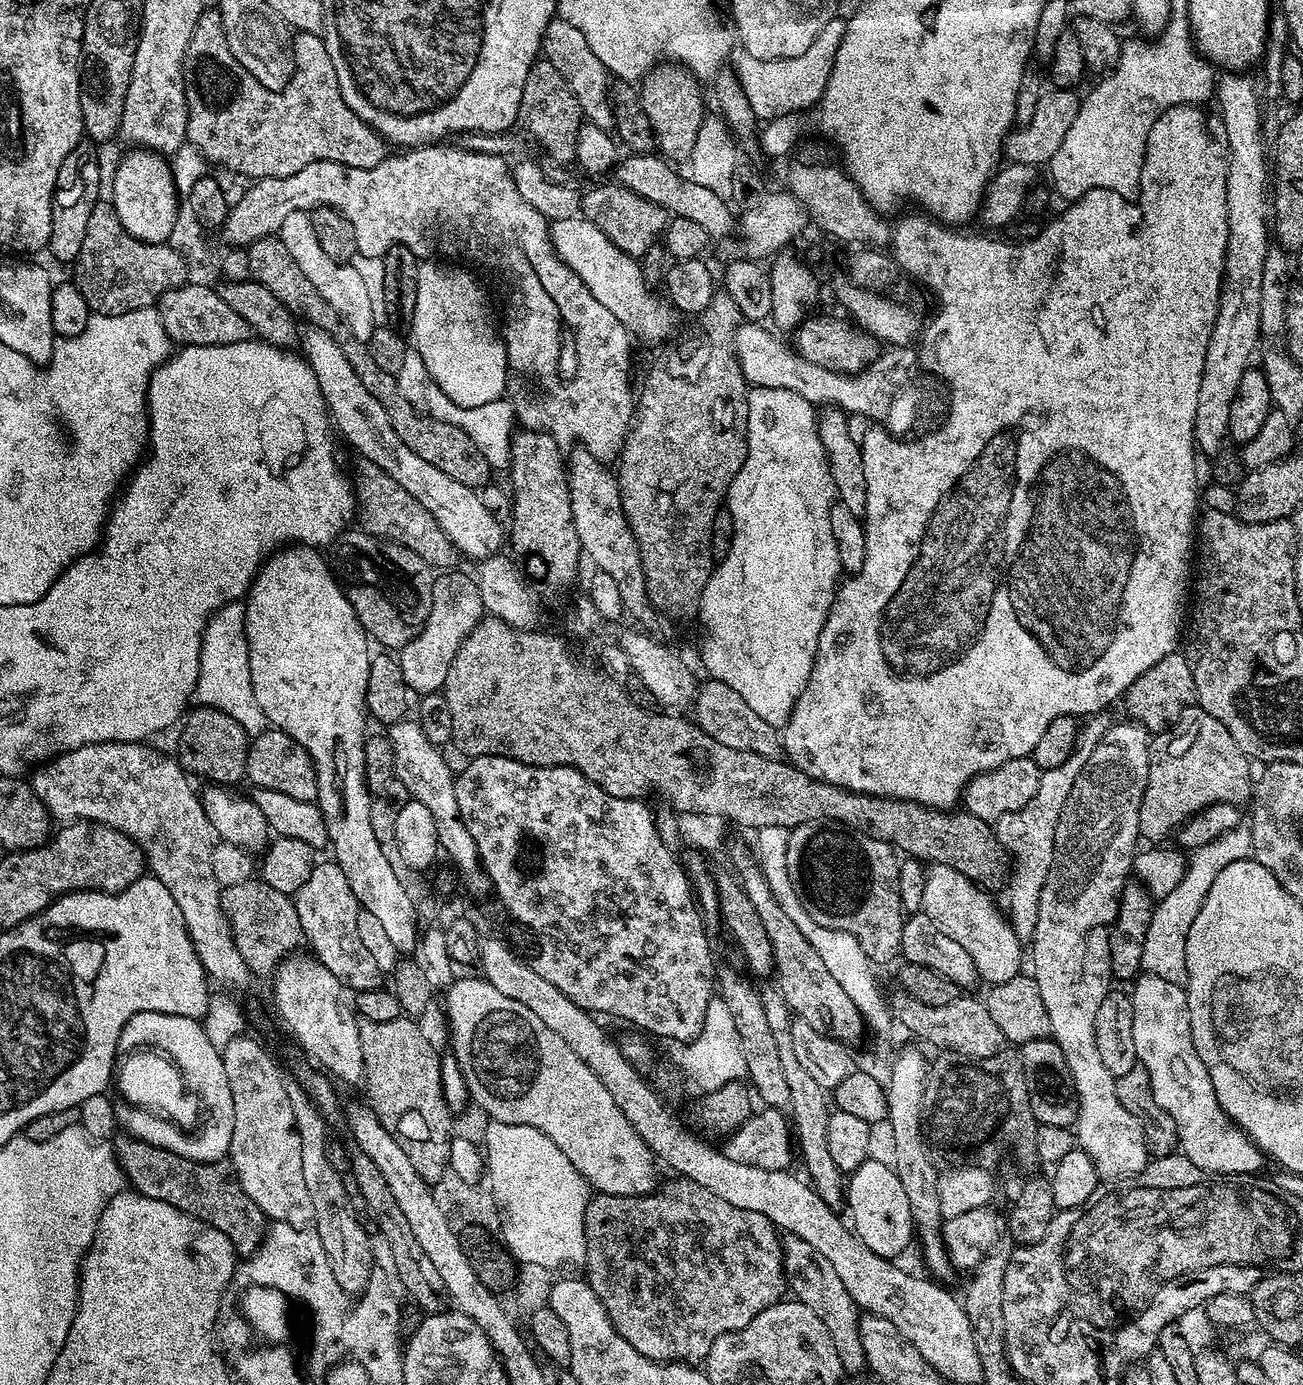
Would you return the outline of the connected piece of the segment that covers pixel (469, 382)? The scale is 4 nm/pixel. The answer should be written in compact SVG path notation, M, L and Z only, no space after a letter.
M424 262L420 264L418 270L418 302L414 306L414 318L410 325L411 343L418 350L418 354L422 354L422 362L426 362L426 370L428 371L429 381L435 387L442 390L442 394L446 394L446 398L450 398L450 402L454 402L458 406L486 406L486 402L494 402L501 399L505 395L508 387L508 359L506 358L506 346L501 329L498 327L498 316L492 313L492 304L488 301L488 292L482 285L476 281L477 273L464 268L451 268L448 264L432 264L436 262Z

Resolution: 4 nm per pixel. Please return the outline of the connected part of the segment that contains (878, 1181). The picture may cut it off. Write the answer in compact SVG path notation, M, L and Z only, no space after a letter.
M870 1158L860 1167L859 1172L853 1172L846 1180L846 1208L852 1211L851 1227L860 1241L874 1254L885 1256L887 1260L895 1261L908 1248L908 1243L914 1240L914 1225L910 1214L910 1198L906 1198L906 1189L898 1182L898 1174L891 1163L883 1164L876 1158Z

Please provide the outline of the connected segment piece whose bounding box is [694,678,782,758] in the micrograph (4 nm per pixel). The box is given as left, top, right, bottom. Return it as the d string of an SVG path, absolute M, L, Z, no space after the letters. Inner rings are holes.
M708 678L705 681L705 684L703 681L699 685L694 701L694 723L703 732L710 734L714 742L722 742L722 746L730 746L730 750L746 750L763 756L779 757L782 752L782 736L778 729L770 726L770 722L758 718L758 714L750 710L746 698L742 698L738 690L726 686L720 680Z

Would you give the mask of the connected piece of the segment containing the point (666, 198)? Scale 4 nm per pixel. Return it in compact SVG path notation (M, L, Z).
M628 154L617 163L614 169L615 183L626 190L634 190L634 194L642 194L650 202L662 206L669 217L690 218L690 222L698 222L702 230L713 241L735 233L738 228L738 216L733 205L714 190L706 190L706 186L698 186L687 175L679 176L673 165L659 154Z

